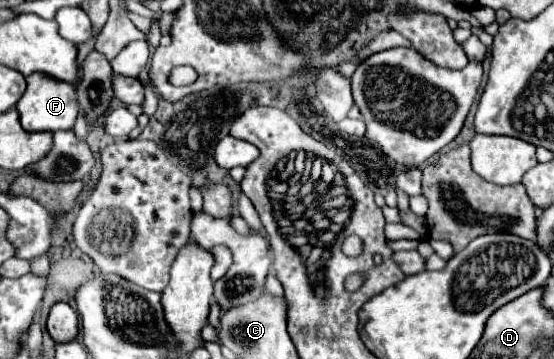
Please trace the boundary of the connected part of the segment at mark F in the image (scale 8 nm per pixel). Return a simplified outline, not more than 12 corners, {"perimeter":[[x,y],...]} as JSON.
{"perimeter":[[34,73],[18,101],[26,131],[72,129],[74,85]]}

